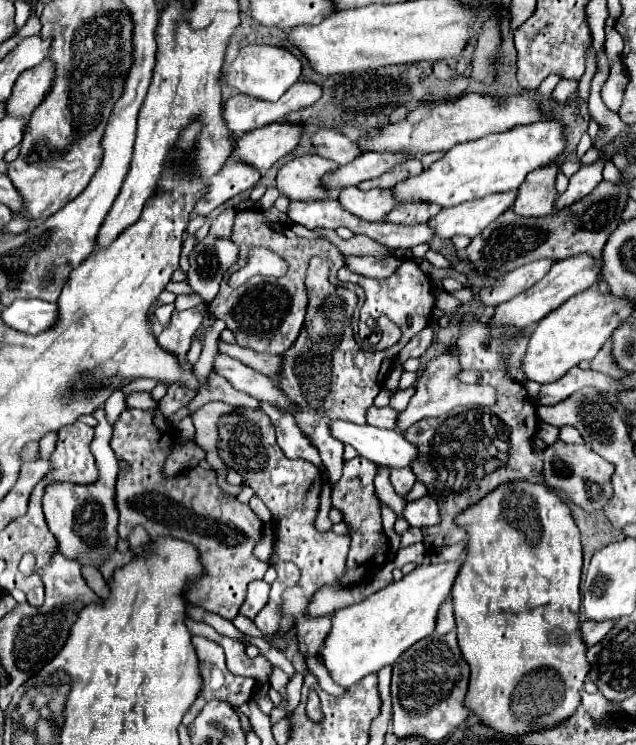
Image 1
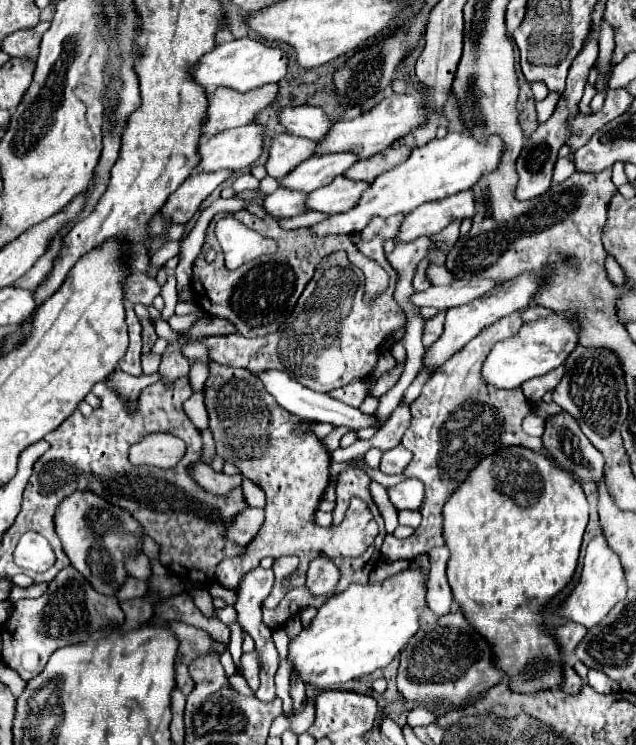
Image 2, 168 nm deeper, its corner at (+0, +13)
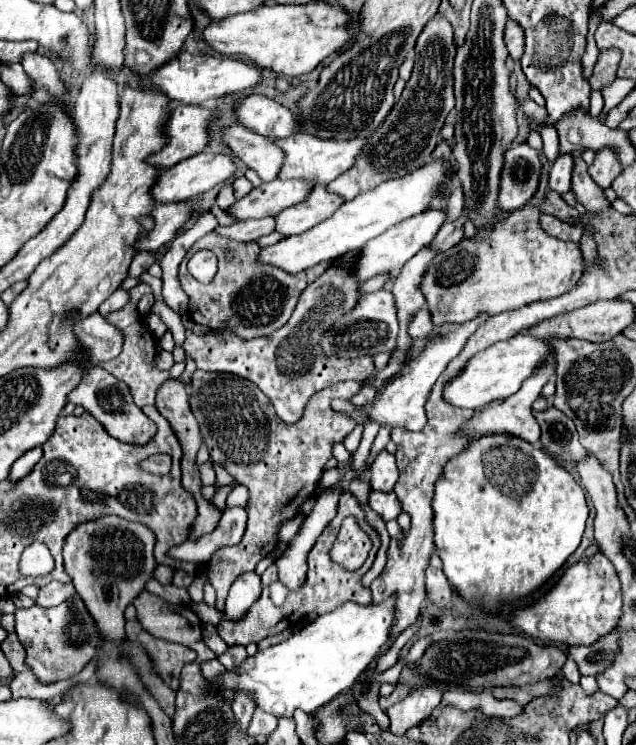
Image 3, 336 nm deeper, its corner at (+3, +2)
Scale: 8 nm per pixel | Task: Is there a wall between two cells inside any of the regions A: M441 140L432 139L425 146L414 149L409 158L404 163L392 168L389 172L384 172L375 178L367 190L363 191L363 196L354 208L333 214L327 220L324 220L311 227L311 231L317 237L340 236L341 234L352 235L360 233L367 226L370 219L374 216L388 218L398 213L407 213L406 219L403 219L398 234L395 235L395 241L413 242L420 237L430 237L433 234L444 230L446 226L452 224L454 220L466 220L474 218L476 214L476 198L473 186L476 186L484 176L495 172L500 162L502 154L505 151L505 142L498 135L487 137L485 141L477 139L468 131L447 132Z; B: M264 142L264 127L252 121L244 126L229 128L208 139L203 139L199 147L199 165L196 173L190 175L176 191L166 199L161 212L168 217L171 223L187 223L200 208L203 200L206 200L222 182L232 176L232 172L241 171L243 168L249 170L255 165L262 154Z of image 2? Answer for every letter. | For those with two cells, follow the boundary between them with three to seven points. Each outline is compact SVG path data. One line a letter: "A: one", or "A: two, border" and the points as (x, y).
A: two, border (472, 189), (463, 189), (442, 199), (426, 201), (407, 213)
B: two, border (233, 171), (229, 169), (216, 169), (211, 172), (196, 172)

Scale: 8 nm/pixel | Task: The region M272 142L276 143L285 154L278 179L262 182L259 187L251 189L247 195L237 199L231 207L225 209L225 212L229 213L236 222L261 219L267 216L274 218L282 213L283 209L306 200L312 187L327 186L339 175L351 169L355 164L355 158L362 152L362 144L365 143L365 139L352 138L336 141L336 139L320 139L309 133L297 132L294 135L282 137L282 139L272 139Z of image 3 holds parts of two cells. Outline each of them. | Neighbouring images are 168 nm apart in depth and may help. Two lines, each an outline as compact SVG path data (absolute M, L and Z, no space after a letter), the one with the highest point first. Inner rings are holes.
M297 132L294 135L282 137L282 139L272 139L283 153L283 166L279 170L278 179L281 180L302 180L311 182L314 186L328 185L335 178L346 173L355 164L355 158L362 152L364 138L352 138L345 141L336 139L320 139L309 133Z
M275 179L271 182L262 182L237 199L227 207L229 213L236 222L248 221L248 219L261 219L267 216L275 217L282 213L283 209L304 201L314 185L302 180Z

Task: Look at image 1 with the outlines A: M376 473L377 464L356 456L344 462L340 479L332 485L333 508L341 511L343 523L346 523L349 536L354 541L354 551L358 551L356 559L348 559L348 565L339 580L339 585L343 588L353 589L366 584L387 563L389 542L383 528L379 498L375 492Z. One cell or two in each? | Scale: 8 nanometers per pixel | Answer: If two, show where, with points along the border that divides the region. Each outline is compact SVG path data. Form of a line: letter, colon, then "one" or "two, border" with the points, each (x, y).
A: one

